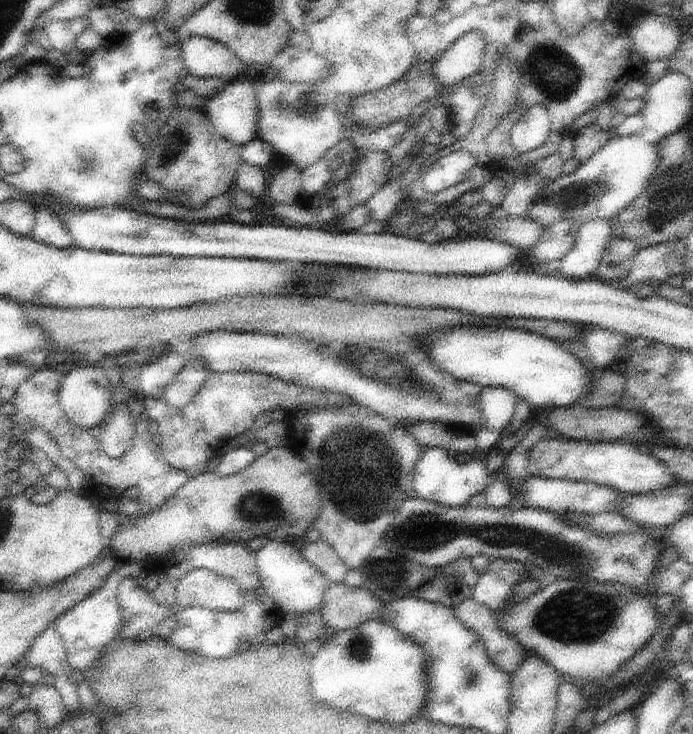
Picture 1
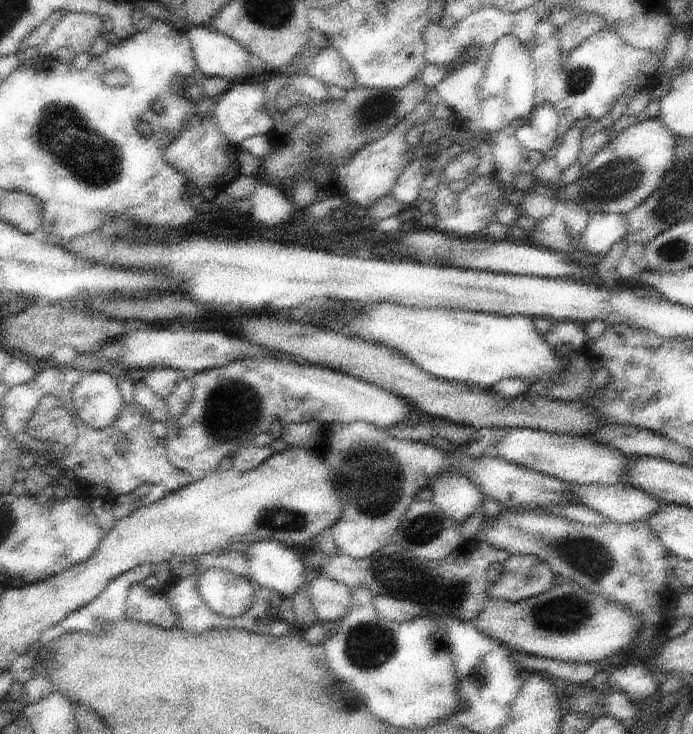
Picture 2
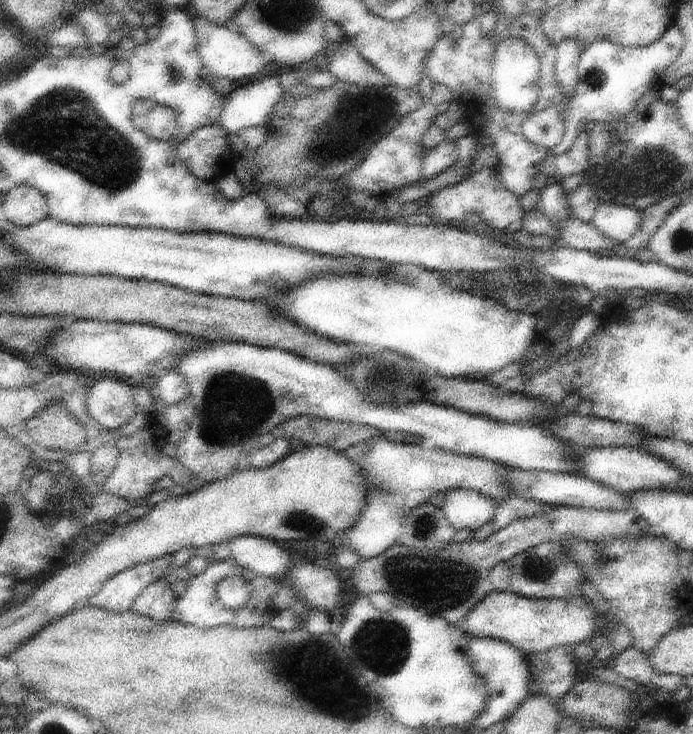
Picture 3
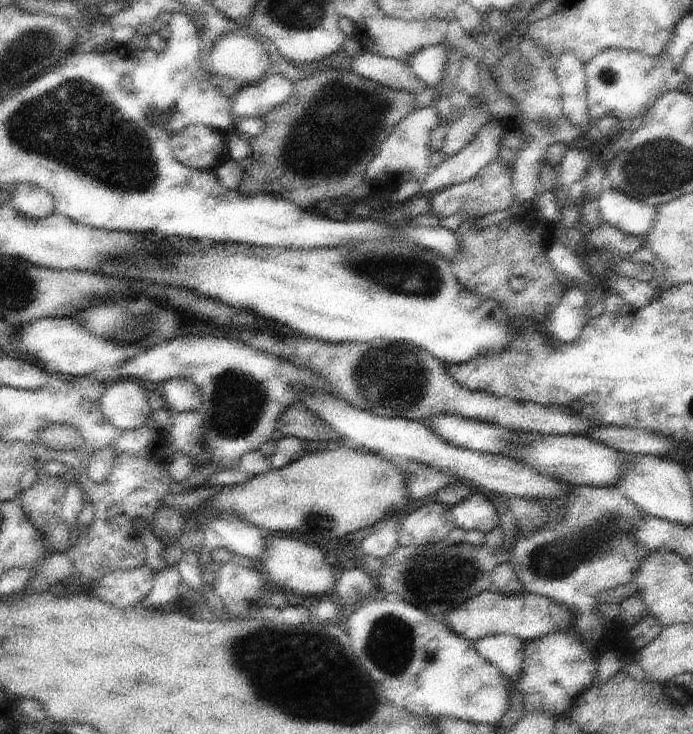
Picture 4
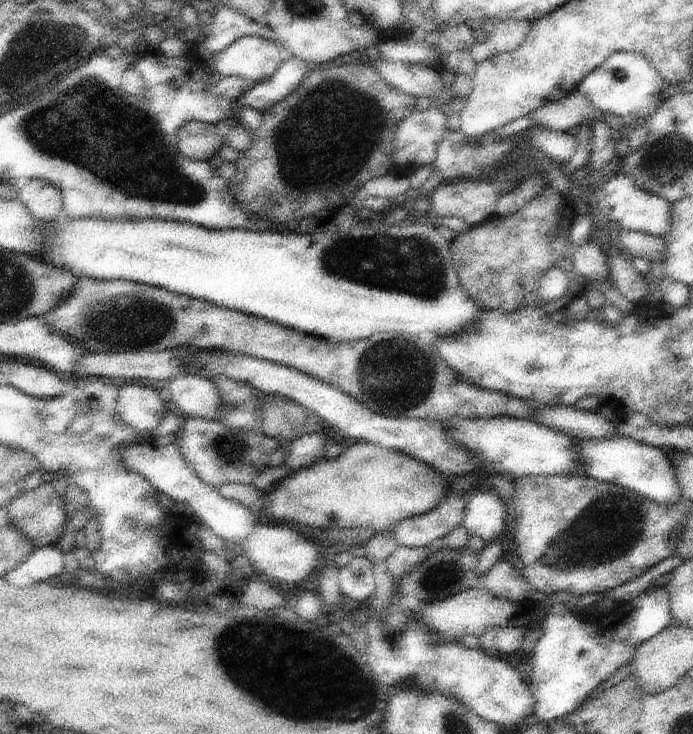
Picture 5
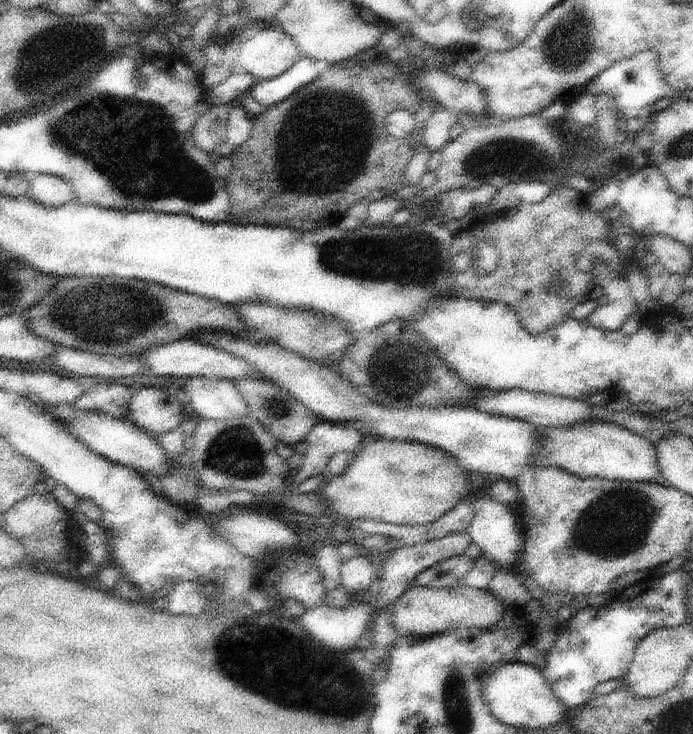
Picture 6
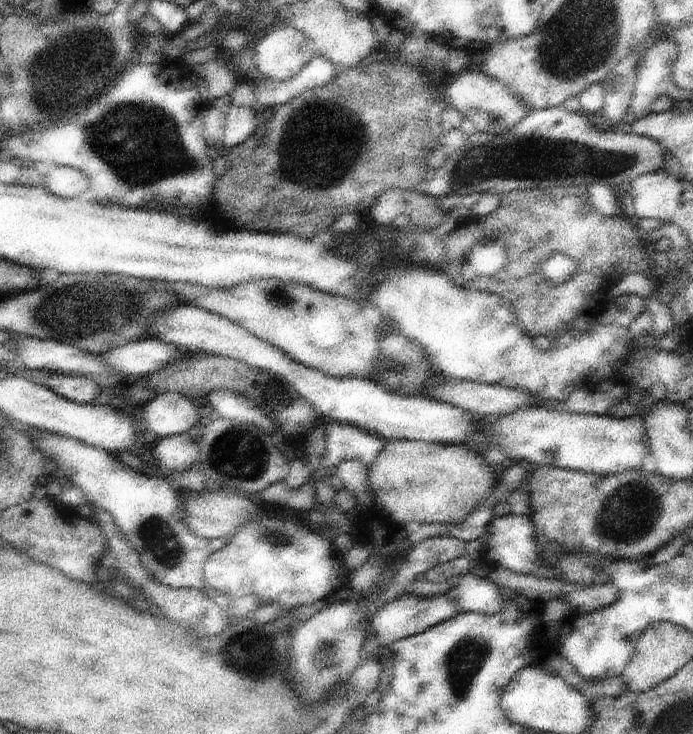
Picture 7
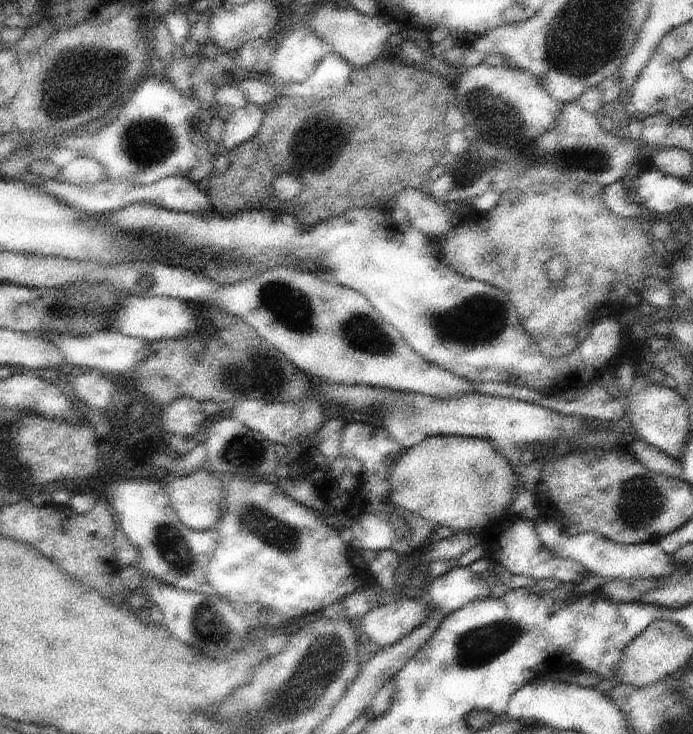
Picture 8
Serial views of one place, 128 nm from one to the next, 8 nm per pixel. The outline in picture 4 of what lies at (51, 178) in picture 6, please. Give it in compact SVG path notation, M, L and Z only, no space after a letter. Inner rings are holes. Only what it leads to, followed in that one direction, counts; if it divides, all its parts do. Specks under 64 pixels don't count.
M20 183L12 192L14 208L30 218L43 219L55 213L53 194L40 185Z

